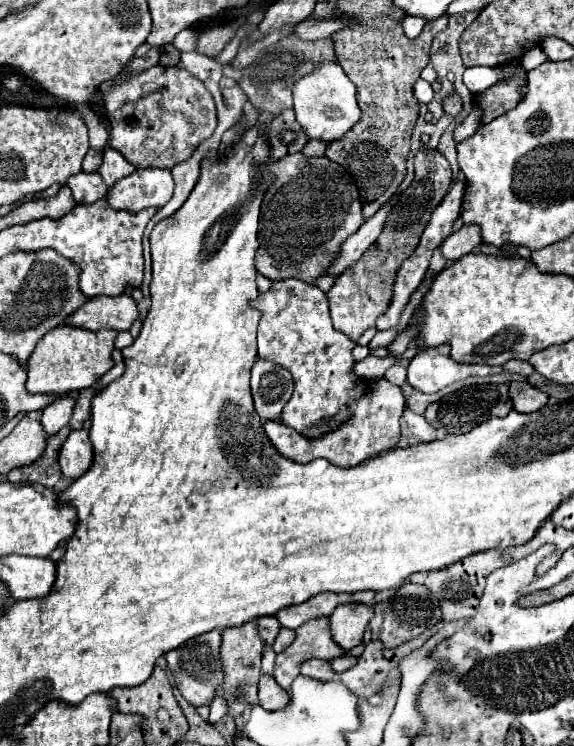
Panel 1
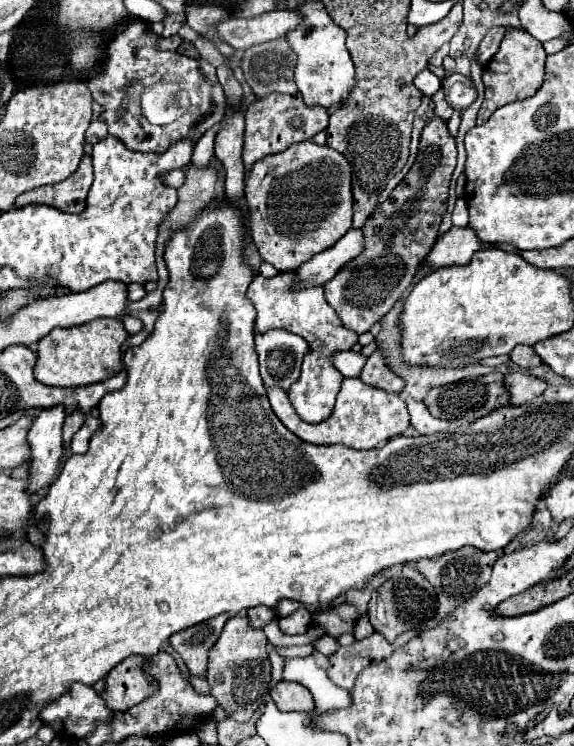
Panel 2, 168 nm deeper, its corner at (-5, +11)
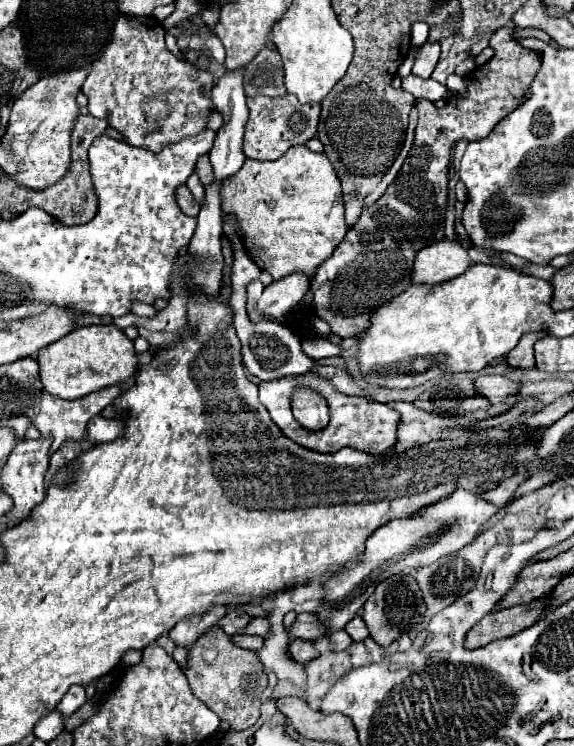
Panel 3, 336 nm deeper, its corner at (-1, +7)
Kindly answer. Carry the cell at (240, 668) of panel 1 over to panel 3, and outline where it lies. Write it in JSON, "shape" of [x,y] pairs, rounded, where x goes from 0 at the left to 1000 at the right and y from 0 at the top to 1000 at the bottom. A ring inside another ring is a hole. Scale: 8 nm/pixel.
{"shape":[[[385,839],[368,842],[368,847],[347,855],[336,871],[329,871],[322,906],[336,930],[406,979],[427,979],[448,968],[455,928],[465,922],[465,903],[448,874],[406,863],[402,853],[395,853]]]}

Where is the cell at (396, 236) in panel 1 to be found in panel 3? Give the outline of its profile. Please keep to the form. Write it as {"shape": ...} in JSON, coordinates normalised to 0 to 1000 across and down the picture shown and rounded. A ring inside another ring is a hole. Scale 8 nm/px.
{"shape":[[[887,29],[855,48],[852,62],[862,67],[862,75],[810,102],[817,115],[814,129],[789,126],[772,145],[761,145],[747,134],[726,134],[730,166],[702,225],[671,260],[650,276],[632,279],[625,298],[605,308],[580,343],[552,359],[542,378],[549,421],[594,453],[629,450],[650,418],[716,383],[723,340],[751,324],[772,322],[786,185],[789,193],[800,185],[845,185],[918,129],[929,102],[939,97],[943,72],[894,54],[894,38],[897,32]]]}

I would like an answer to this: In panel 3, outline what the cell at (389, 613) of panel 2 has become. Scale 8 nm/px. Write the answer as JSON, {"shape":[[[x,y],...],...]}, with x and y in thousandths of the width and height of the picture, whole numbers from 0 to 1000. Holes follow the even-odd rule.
{"shape":[[[692,769],[681,772],[674,777],[667,777],[653,796],[639,802],[636,812],[632,812],[632,831],[643,842],[643,853],[664,863],[664,866],[678,866],[685,858],[695,858],[702,850],[713,850],[740,826],[740,804],[733,799],[733,791],[723,780],[720,772],[713,769]]]}

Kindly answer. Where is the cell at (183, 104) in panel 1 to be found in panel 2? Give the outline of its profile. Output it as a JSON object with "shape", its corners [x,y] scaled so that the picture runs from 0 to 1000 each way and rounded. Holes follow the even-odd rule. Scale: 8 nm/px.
{"shape":[[[232,24],[218,40],[192,55],[186,68],[183,94],[159,105],[152,118],[162,134],[179,145],[176,158],[186,164],[190,180],[204,182],[225,201],[287,204],[315,185],[347,188],[368,169],[385,164],[385,150],[392,150],[392,123],[378,107],[375,91],[361,80],[336,80],[312,70],[280,67],[277,48],[263,40],[263,29]],[[270,110],[305,110],[333,131],[326,153],[291,169],[260,166],[242,142],[246,123]]]}

